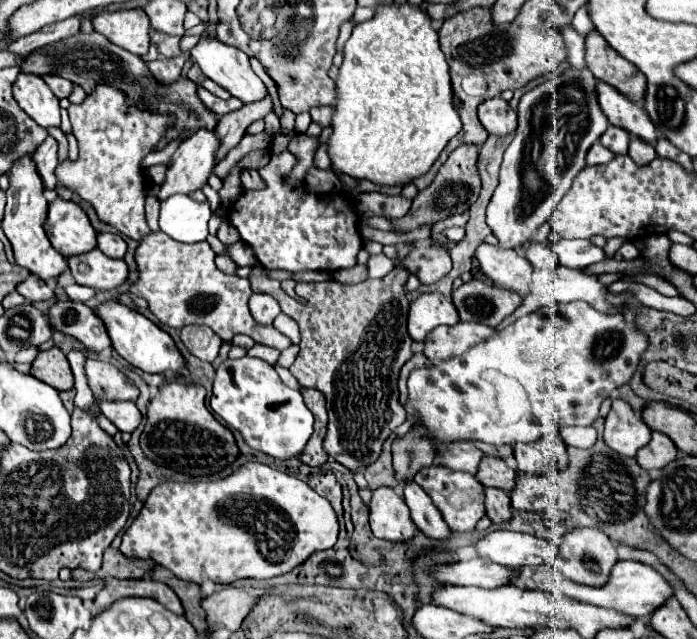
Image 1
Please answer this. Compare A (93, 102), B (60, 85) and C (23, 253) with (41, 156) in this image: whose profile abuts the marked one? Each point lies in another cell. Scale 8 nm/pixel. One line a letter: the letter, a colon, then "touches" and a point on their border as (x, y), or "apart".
A: touches (55, 174)
B: apart
C: touches (38, 173)

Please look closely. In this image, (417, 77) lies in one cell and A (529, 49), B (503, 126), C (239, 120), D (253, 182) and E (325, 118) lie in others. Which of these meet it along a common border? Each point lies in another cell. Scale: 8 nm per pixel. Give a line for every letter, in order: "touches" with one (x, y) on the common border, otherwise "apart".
A: touches (452, 102)
B: apart
C: apart
D: apart
E: touches (333, 113)

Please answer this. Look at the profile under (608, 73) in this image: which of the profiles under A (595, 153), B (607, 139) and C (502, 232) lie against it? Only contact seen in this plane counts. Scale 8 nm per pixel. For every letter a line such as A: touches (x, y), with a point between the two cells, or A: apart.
A: apart
B: apart
C: touches (591, 72)

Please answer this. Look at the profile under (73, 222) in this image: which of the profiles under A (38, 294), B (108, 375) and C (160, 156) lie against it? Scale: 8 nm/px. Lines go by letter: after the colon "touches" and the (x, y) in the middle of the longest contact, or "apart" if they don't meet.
A: apart
B: apart
C: apart

